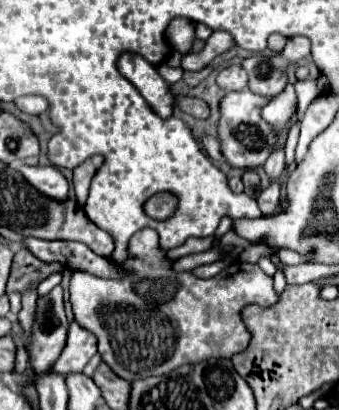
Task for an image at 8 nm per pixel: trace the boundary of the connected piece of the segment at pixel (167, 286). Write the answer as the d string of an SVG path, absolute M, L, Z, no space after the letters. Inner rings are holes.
M151 227L139 229L131 237L129 253L131 257L123 265L119 265L129 271L127 279L99 279L85 271L73 271L71 277L71 305L75 321L97 337L99 355L111 367L111 371L125 381L147 379L151 375L165 375L167 371L175 371L175 367L181 367L185 363L195 365L211 357L231 359L239 351L245 351L247 343L251 341L251 333L247 331L241 319L241 309L245 305L271 307L279 299L273 289L273 277L265 275L259 269L259 265L237 261L227 267L227 275L223 273L211 279L197 279L191 271L173 273L171 263L165 259L165 251L159 249L157 231ZM153 319L159 323L159 341L147 341L149 325L155 325Z

